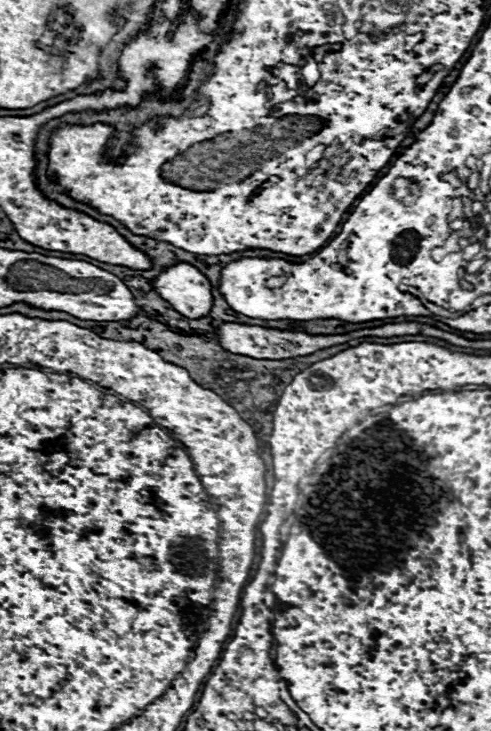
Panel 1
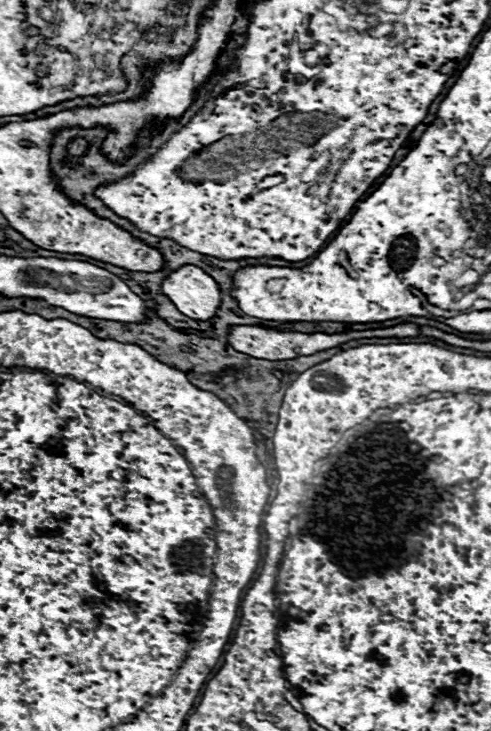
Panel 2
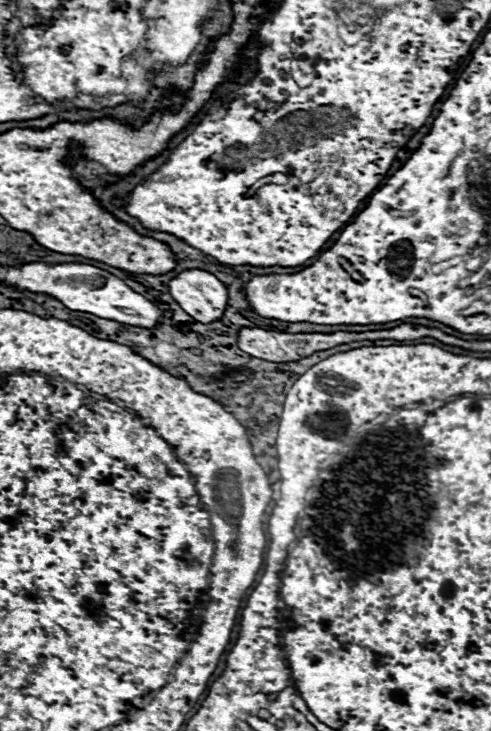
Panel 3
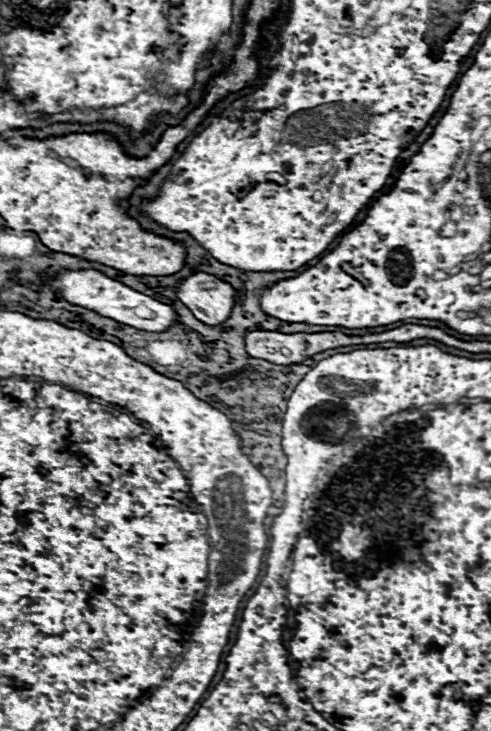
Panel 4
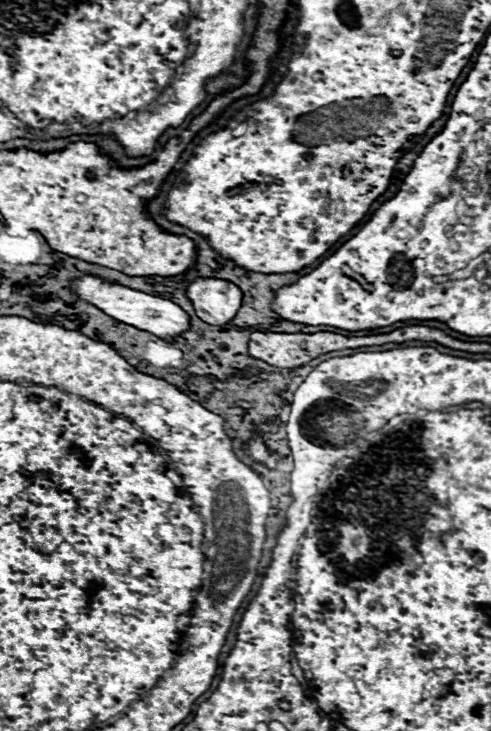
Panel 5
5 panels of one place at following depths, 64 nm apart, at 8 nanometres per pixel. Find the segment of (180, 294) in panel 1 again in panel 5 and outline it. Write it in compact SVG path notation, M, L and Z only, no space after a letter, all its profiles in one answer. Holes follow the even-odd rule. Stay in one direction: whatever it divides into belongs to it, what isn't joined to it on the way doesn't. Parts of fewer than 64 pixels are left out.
M198 278L188 286L188 298L196 310L196 316L212 326L228 324L242 306L242 290L228 282L216 278Z

